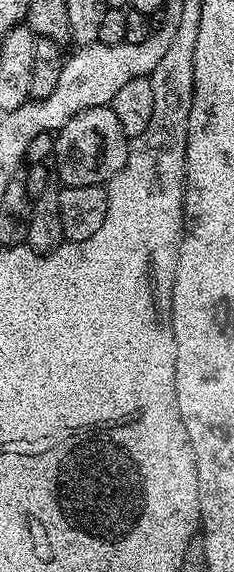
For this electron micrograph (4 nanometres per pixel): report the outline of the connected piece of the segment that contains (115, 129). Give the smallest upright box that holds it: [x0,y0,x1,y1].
[52,107,130,187]

